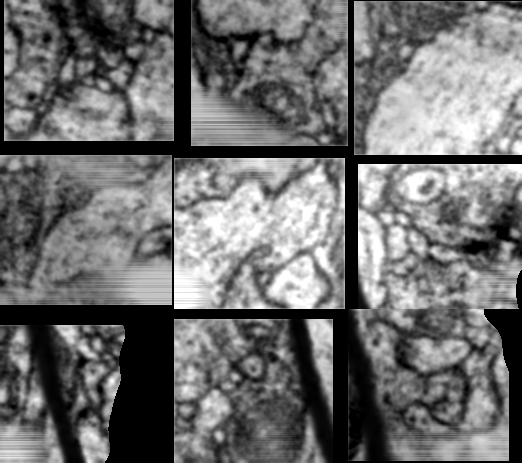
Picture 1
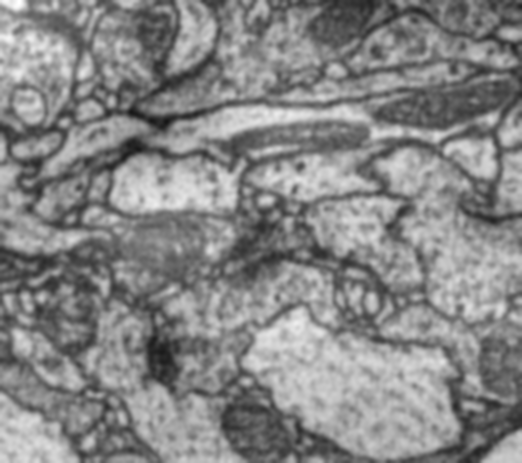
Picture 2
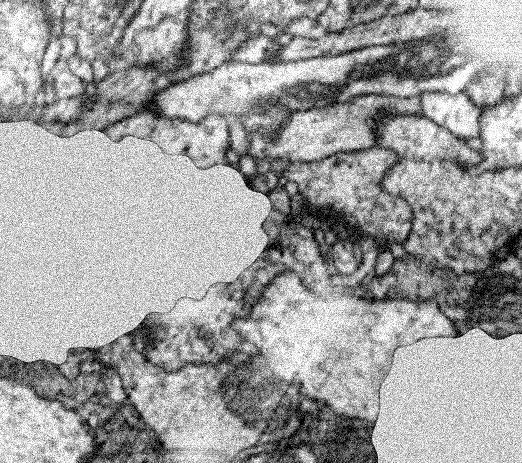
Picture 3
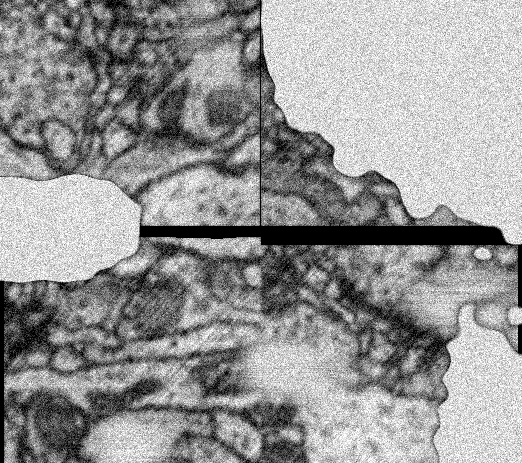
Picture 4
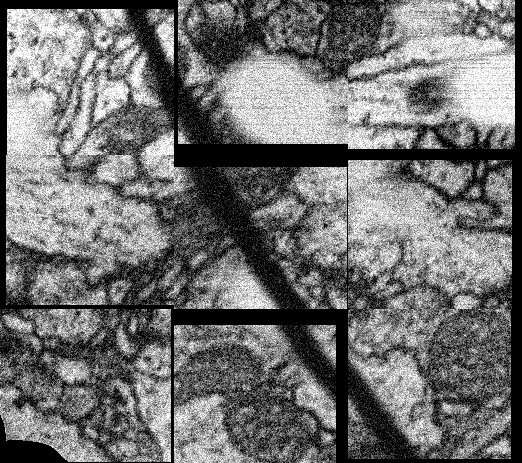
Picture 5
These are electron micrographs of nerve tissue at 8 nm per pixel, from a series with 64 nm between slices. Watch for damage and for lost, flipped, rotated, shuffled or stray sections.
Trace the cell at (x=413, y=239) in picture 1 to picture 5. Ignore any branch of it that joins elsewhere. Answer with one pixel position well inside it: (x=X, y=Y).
(x=127, y=41)

